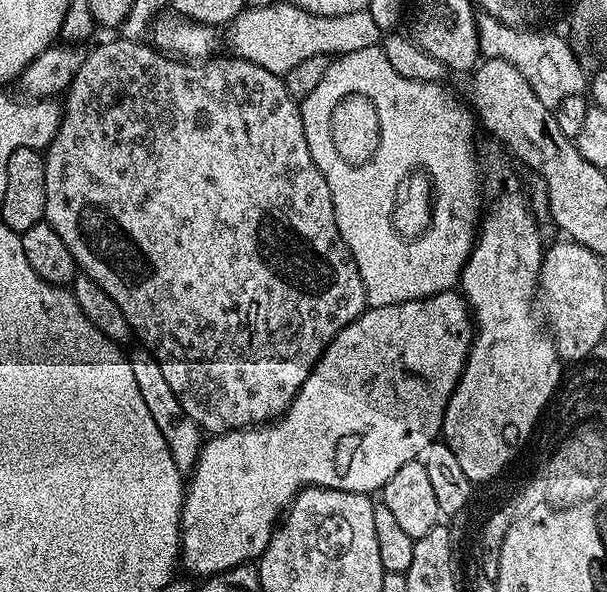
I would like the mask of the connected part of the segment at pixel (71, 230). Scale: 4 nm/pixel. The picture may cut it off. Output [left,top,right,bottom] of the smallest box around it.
[44,38,365,434]

